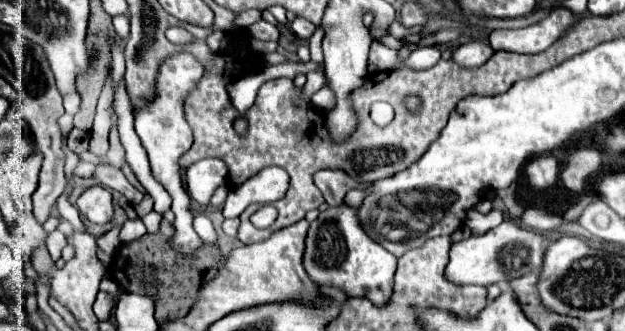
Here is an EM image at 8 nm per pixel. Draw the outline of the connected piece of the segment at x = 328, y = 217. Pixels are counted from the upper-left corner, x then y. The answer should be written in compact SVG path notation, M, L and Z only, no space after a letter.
M329 207L311 223L305 239L303 267L315 285L337 287L349 297L367 297L377 307L389 305L393 297L397 259L361 229L353 207Z

